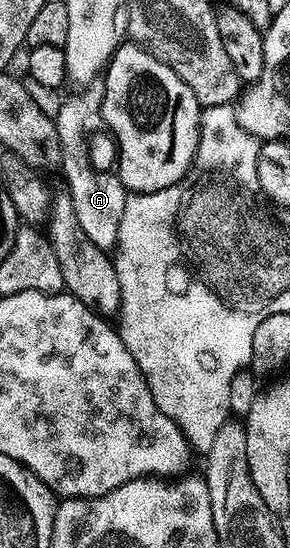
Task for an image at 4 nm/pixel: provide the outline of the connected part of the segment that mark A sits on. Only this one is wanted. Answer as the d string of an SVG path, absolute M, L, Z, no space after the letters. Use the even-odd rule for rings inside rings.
M96 85L85 91L88 92L61 102L60 111L54 116L60 138L60 167L64 171L65 181L68 182L66 193L72 199L78 225L82 225L82 233L86 233L86 237L94 241L98 249L108 253L115 248L118 241L118 225L122 221L122 209L126 205L129 192L119 174L99 175L88 156L88 138L104 127L104 116L100 114L104 92Z

